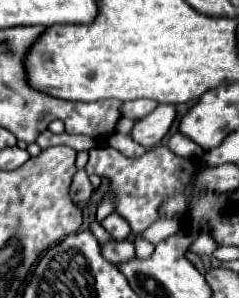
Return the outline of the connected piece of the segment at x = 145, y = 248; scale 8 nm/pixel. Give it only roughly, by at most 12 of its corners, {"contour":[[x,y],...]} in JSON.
{"contour":[[144,237],[134,241],[136,257],[150,257],[154,245]]}

